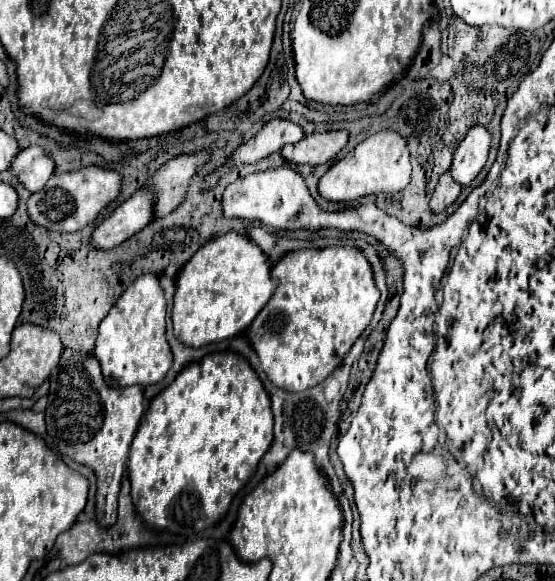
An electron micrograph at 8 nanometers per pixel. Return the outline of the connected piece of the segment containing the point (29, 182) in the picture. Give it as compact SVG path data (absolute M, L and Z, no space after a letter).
M29 146L19 150L9 170L29 192L37 192L53 174L55 162L41 148Z

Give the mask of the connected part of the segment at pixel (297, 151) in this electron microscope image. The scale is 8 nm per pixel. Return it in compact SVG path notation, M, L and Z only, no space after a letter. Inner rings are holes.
M337 130L337 132L315 132L309 136L303 136L295 144L287 144L281 148L281 156L287 162L293 164L325 164L333 160L341 148L347 144L349 132L347 130Z

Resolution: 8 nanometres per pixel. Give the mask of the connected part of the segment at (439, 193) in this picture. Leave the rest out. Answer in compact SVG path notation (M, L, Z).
M445 172L439 178L439 184L431 196L431 210L433 212L443 212L447 206L451 206L461 192L461 186L451 178L449 172Z

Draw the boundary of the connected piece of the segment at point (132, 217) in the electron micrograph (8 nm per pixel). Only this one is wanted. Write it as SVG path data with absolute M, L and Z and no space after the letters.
M139 190L117 206L91 234L91 246L111 250L143 230L153 218L151 192Z

